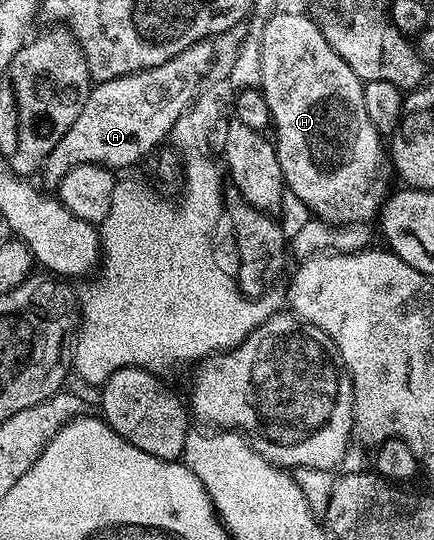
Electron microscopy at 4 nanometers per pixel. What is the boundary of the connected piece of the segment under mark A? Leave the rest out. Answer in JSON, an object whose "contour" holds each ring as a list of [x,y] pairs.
{"contour":[[[202,39],[199,43],[189,45],[189,49],[177,53],[177,57],[165,61],[163,65],[96,84],[86,99],[80,116],[46,158],[41,168],[44,183],[51,187],[49,189],[56,188],[64,179],[65,173],[79,164],[101,164],[114,171],[121,171],[121,168],[131,167],[138,159],[145,158],[166,135],[168,138],[174,132],[175,122],[195,102],[196,96],[200,94],[203,87],[201,86],[203,74],[206,76],[210,72],[211,64],[214,62],[214,42],[211,39]]]}

